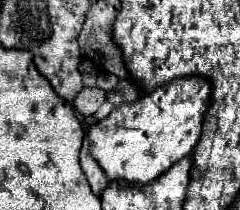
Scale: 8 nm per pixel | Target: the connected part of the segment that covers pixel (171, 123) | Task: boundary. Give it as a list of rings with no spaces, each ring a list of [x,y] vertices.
[[[188,75],[172,79],[152,89],[150,93],[140,95],[140,99],[134,103],[124,103],[116,107],[88,133],[92,141],[94,159],[100,163],[110,181],[154,181],[170,165],[194,151],[194,145],[198,143],[202,131],[204,111],[208,111],[210,97],[210,81],[204,77]]]

